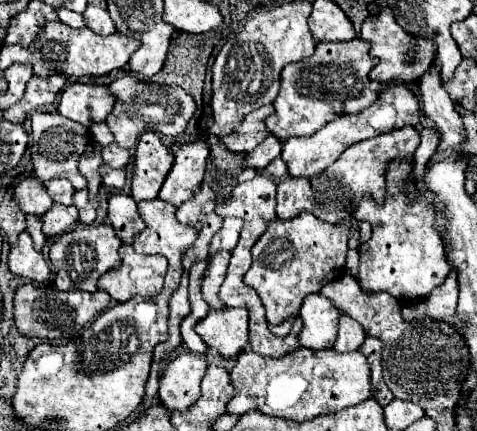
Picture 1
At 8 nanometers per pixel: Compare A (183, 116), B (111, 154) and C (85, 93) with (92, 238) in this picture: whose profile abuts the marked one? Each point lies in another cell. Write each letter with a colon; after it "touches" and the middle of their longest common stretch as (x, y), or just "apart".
A: apart
B: apart
C: apart

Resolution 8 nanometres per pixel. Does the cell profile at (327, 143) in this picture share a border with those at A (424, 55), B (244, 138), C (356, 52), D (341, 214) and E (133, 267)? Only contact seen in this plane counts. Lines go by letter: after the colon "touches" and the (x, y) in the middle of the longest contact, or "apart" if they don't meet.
A: touches (397, 82)
B: apart
C: touches (333, 119)
D: touches (352, 145)
E: apart

